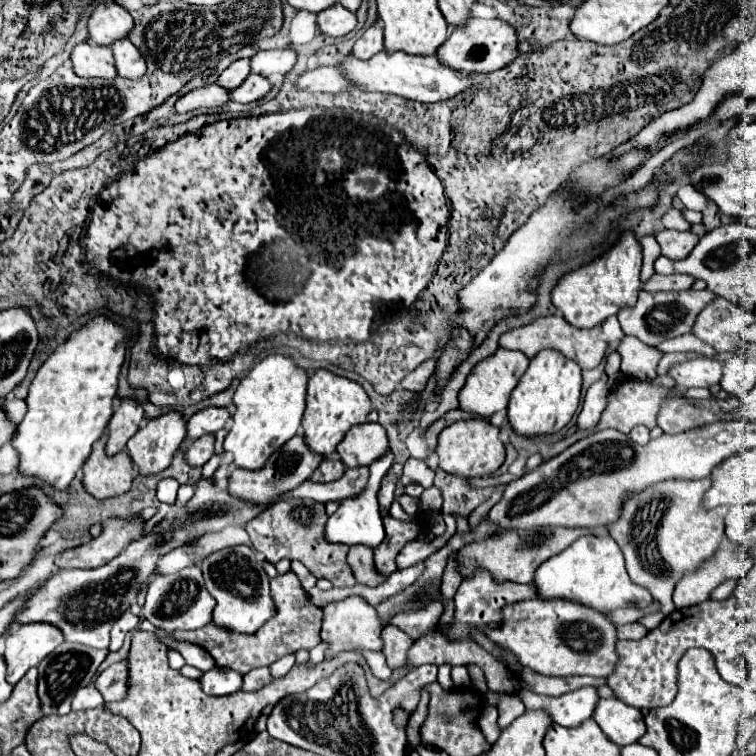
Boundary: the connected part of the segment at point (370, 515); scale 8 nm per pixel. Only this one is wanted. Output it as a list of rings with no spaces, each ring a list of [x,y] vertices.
[[[391,450],[387,454],[386,458],[380,458],[378,462],[374,462],[374,472],[370,472],[370,480],[368,480],[364,494],[358,496],[358,498],[350,498],[350,500],[342,502],[340,508],[328,518],[326,528],[324,528],[324,538],[328,542],[334,542],[334,544],[338,542],[338,544],[348,544],[348,546],[364,544],[364,546],[374,550],[384,540],[386,534],[384,534],[384,526],[382,526],[382,516],[380,516],[380,510],[378,510],[376,494],[378,494],[378,488],[380,488],[380,480],[384,478],[384,474],[393,464],[394,454]]]

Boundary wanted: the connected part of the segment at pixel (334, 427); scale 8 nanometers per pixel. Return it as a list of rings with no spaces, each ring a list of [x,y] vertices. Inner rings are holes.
[[[318,370],[310,382],[308,382],[308,392],[306,392],[306,410],[302,418],[302,428],[304,428],[304,440],[308,448],[324,458],[328,458],[332,452],[336,452],[336,446],[342,442],[346,432],[352,426],[364,424],[368,420],[372,406],[370,400],[364,392],[364,388],[348,378],[336,376],[328,370]]]

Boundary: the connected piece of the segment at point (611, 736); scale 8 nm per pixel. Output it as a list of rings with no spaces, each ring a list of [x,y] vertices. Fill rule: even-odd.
[[[600,698],[592,718],[598,722],[606,738],[618,746],[634,744],[646,732],[642,712],[616,698]]]

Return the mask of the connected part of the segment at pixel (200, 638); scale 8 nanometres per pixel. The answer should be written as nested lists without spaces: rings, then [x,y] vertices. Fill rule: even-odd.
[[[286,572],[282,576],[276,576],[270,580],[272,596],[278,606],[278,614],[258,630],[258,634],[244,636],[244,634],[226,634],[224,630],[218,630],[214,624],[204,626],[202,630],[184,630],[174,634],[178,640],[186,640],[192,644],[198,644],[206,648],[212,658],[216,660],[218,668],[230,668],[240,674],[246,674],[260,666],[270,666],[276,660],[280,660],[286,654],[296,654],[298,650],[312,650],[320,644],[320,626],[322,626],[322,610],[316,608],[304,588],[300,586],[300,580],[294,572]]]

